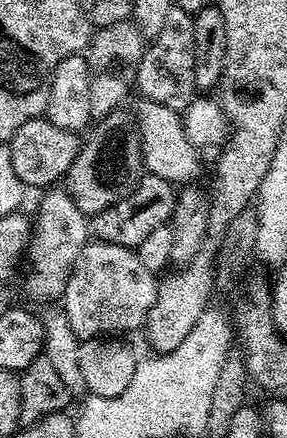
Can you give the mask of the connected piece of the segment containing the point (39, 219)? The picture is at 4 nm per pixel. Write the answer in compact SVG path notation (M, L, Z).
M55 186L42 193L39 213L34 213L31 240L25 253L26 263L31 263L31 273L23 280L23 288L31 300L55 302L62 297L69 282L69 274L77 262L77 254L89 242L89 217L77 210L77 202L62 187Z

